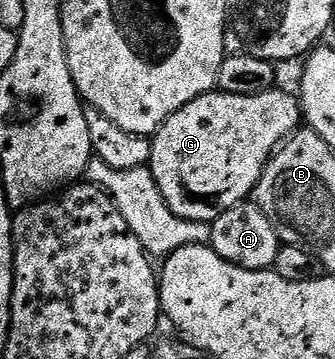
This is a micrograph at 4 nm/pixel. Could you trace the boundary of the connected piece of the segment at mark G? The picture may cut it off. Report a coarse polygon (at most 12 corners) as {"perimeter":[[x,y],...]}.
{"perimeter":[[295,92],[203,93],[152,137],[170,211],[247,202],[302,125]]}

